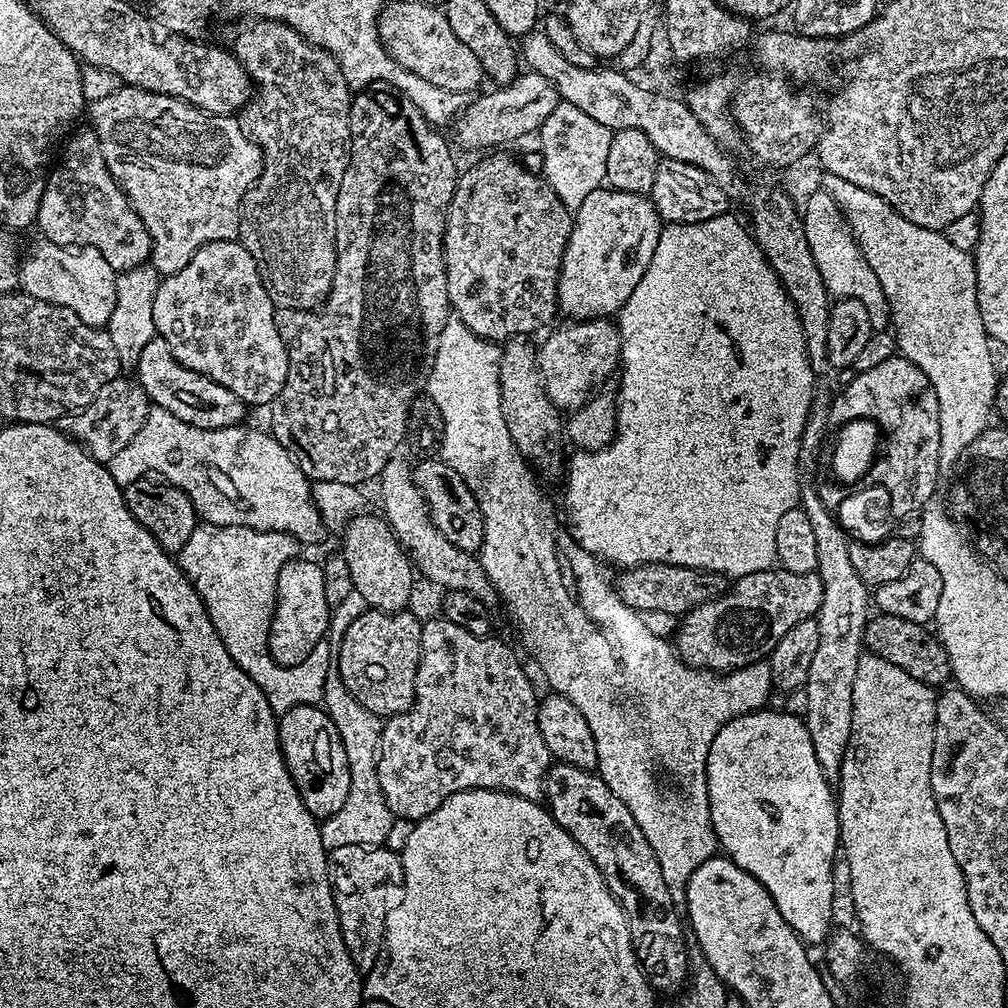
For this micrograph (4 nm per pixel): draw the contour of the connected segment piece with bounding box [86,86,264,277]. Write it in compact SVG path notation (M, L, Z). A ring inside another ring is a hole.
M122 86L118 90L114 90L114 94L106 94L106 98L91 101L86 116L92 119L88 119L90 127L96 132L97 138L100 139L102 158L106 162L110 174L116 179L116 185L124 191L128 201L132 203L132 208L140 215L146 230L150 234L152 239L150 264L160 273L161 277L178 274L178 270L182 270L182 266L186 266L186 262L190 262L190 258L194 258L194 254L203 244L218 242L219 240L235 240L239 237L240 214L244 195L252 189L252 185L260 177L260 172L264 169L264 155L260 152L260 147L256 145L256 141L248 135L243 123L235 115L211 116L208 112L203 112L201 108L187 104L185 100L176 100L172 96L151 92L145 88Z

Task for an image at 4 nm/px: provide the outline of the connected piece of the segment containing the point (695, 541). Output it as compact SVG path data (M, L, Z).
M732 214L715 216L701 224L673 224L672 244L661 243L658 250L654 250L654 258L648 267L648 273L644 280L634 286L634 294L626 298L626 302L621 306L618 313L618 327L620 329L620 362L619 367L622 371L620 376L620 396L616 406L616 437L611 440L604 448L597 448L592 451L576 450L573 451L572 461L568 464L568 493L564 496L564 508L568 511L566 527L568 533L582 546L590 555L599 558L601 561L609 560L612 564L617 564L617 569L637 568L639 564L673 564L674 566L690 566L691 568L701 568L711 572L720 572L723 576L735 578L754 574L755 572L765 572L767 568L773 567L776 560L776 539L778 538L778 518L786 514L786 510L797 507L800 502L800 486L802 477L800 474L800 439L802 430L808 421L808 415L812 409L812 397L816 394L818 387L817 373L812 371L812 364L808 360L808 347L804 341L804 331L800 325L800 315L796 313L796 307L788 296L788 291L780 285L780 280L776 276L776 271L768 267L768 261L764 259L762 250L756 245L755 238L747 227L743 228Z

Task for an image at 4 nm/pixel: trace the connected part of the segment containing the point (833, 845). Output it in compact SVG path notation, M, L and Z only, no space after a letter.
M761 710L758 712L748 712L745 716L739 716L734 718L730 723L724 724L722 730L718 730L718 734L714 734L714 742L710 742L710 754L708 755L708 765L706 766L706 774L704 779L706 781L706 791L708 793L708 805L710 806L710 822L714 826L714 834L716 835L716 843L722 849L723 855L727 856L728 859L734 861L742 870L746 870L746 874L753 876L760 885L770 894L770 898L774 898L774 906L778 906L778 914L782 914L782 918L786 918L786 922L796 933L799 934L801 940L804 941L805 945L817 946L823 945L828 939L828 933L833 927L832 924L832 899L836 896L836 856L838 860L838 853L841 851L842 845L840 842L840 817L842 815L841 809L836 809L836 796L832 793L833 785L824 777L824 771L822 766L818 766L818 754L814 754L814 742L810 738L810 730L808 729L807 723L803 719L800 720L796 716L791 716L788 712L768 712L769 710Z

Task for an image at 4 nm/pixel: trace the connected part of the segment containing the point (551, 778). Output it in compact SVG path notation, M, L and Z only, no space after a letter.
M553 763L544 780L544 790L546 807L558 826L590 854L606 886L622 906L632 935L632 947L649 984L657 993L679 993L690 976L690 951L684 941L686 928L681 913L680 916L676 913L677 897L669 890L666 878L662 878L662 866L658 866L658 858L650 842L646 842L646 834L642 834L638 822L634 822L634 814L630 814L626 802L606 786L600 775L586 768Z

